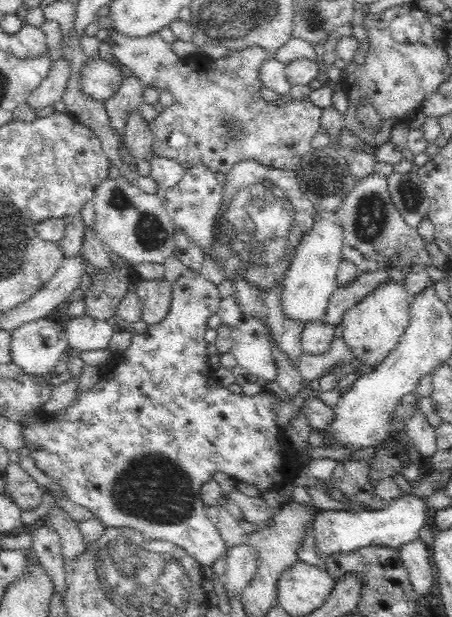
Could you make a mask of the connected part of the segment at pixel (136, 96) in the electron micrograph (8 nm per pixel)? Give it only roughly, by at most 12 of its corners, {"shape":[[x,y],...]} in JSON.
{"shape":[[136,76],[123,79],[105,103],[108,126],[121,141],[120,160],[135,159],[126,146],[128,114],[142,101],[145,85]]}

